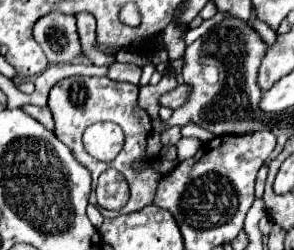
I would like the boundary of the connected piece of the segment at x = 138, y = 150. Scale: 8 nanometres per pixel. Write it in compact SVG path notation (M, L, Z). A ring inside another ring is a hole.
M71 76L71 78L65 78L65 80L59 80L53 88L51 88L51 94L49 94L49 108L53 112L53 118L55 118L55 136L69 146L69 150L73 152L73 156L77 158L79 164L83 164L89 172L91 172L91 178L93 178L93 194L91 194L91 204L95 202L95 186L97 186L97 178L101 172L109 170L109 168L115 168L119 170L127 184L129 184L129 192L131 192L131 198L129 202L125 204L123 210L119 212L109 212L109 210L103 210L99 208L101 216L105 218L115 218L117 214L129 214L129 212L135 212L135 210L141 210L145 206L149 206L153 202L153 196L155 196L155 182L159 182L159 174L151 168L143 170L141 174L137 174L133 168L131 168L131 162L145 162L147 156L145 156L145 144L147 144L147 136L149 136L149 130L151 130L151 118L149 114L137 104L137 94L139 94L139 86L133 86L133 84L121 84L121 82L113 82L109 78L85 78L85 76ZM95 122L115 122L123 128L125 132L125 146L123 150L117 154L115 160L111 162L99 162L95 158L91 158L85 148L83 148L83 142L81 142L81 136L85 132L87 126L95 124Z

